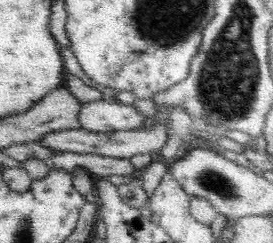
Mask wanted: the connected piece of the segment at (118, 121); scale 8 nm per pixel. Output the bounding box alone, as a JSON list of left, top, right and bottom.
[78,98,147,133]

